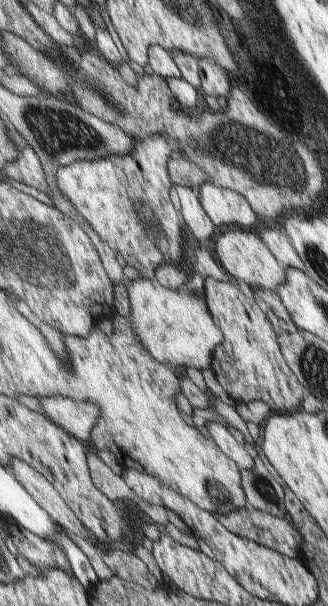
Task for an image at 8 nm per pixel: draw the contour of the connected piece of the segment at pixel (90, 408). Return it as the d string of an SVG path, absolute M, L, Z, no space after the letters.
M38 397L38 402L42 414L52 423L58 424L79 442L88 441L99 414L95 403L67 397Z

